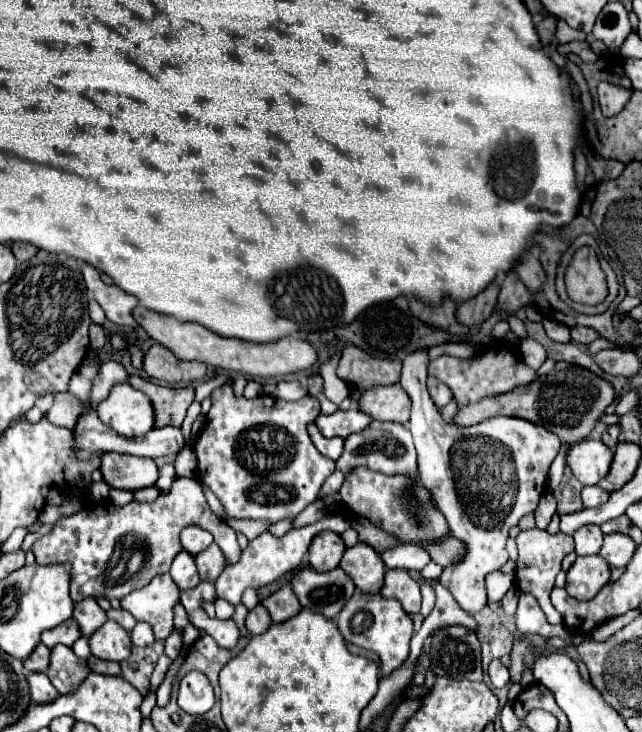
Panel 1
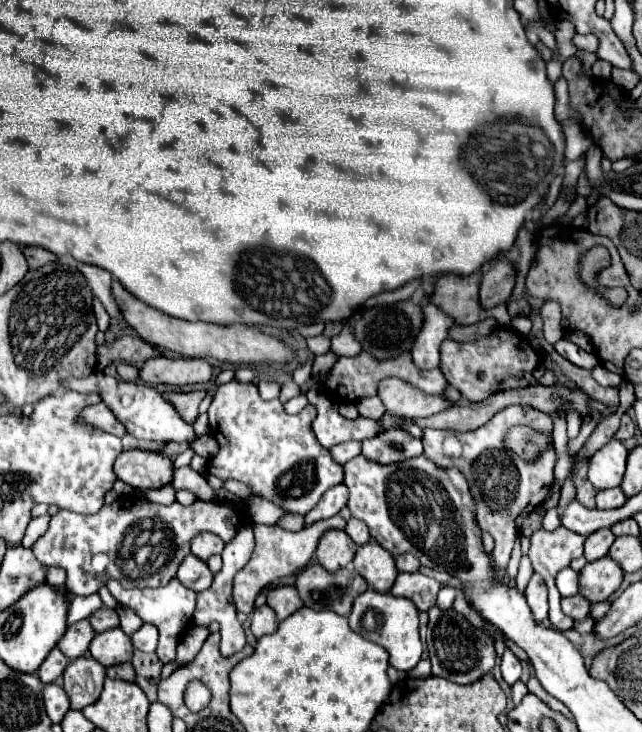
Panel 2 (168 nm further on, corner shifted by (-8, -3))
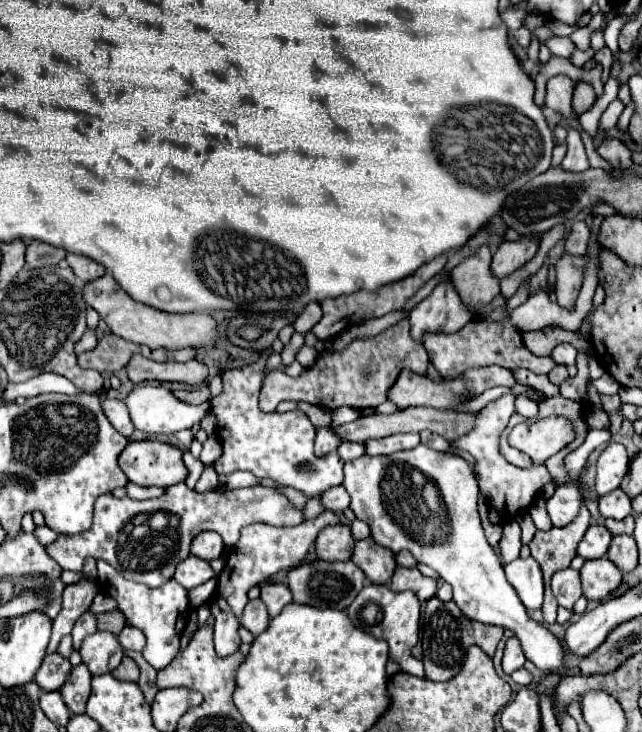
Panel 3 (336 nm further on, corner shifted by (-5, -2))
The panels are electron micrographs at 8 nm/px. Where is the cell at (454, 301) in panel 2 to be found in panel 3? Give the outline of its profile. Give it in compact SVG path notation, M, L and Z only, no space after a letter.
M481 246L477 254L481 254L481 258L469 256L451 270L451 282L471 310L487 306L499 294L499 280L491 274L491 248Z

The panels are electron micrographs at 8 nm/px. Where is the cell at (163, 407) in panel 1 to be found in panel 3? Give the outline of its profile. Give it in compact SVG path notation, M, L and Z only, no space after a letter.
M207 386L195 388L195 390L179 390L179 392L175 392L175 396L187 404L203 404L203 402L211 400L211 392Z

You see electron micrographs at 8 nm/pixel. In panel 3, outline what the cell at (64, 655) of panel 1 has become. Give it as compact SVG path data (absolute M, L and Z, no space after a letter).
M85 664L75 666L59 692L73 714L83 714L87 698L91 694L91 672L87 670L87 666Z

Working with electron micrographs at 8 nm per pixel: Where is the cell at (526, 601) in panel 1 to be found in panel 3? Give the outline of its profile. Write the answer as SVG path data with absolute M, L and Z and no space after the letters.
M517 558L505 566L505 576L515 588L527 610L539 610L543 604L543 576L535 558Z

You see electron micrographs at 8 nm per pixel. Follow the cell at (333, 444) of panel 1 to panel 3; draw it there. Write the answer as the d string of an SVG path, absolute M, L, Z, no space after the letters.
M343 442L339 448L339 456L343 460L355 460L359 456L365 454L365 444L357 444L357 442Z

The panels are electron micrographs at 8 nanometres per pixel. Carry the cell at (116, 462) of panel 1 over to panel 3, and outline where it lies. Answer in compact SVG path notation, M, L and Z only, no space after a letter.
M157 440L129 442L119 456L119 466L127 474L129 482L139 486L169 488L183 482L189 474L183 464L183 452Z

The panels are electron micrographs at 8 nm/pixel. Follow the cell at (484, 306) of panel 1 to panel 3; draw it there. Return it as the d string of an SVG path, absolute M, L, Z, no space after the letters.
M523 238L517 242L501 242L493 254L491 270L497 278L505 278L525 266L537 252L539 240L537 238Z

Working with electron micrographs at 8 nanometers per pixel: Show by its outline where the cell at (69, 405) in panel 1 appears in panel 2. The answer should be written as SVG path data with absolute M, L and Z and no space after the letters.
M96 403L96 405L90 405L90 407L82 409L82 413L78 415L78 423L102 429L102 431L112 433L116 437L122 437L126 433L122 423L114 417L114 413L104 403Z

